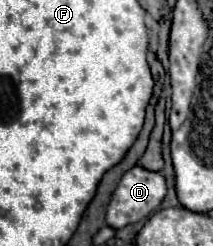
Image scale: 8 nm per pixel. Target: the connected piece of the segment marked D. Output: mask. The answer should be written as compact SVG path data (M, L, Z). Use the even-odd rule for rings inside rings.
M142 166L128 170L106 208L106 224L120 230L146 218L166 196L166 180L160 172L148 172Z

